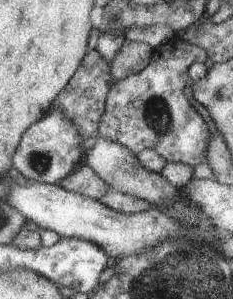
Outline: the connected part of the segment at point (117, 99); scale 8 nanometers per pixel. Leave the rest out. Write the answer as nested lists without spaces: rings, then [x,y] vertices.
[[[177,36],[154,48],[149,65],[142,72],[114,82],[107,94],[105,109],[99,122],[99,137],[120,143],[134,154],[143,150],[155,150],[167,162],[187,164],[192,168],[206,162],[213,127],[205,113],[184,92],[192,83],[187,74],[189,66],[195,62],[205,62],[205,59],[205,48],[187,43]]]

